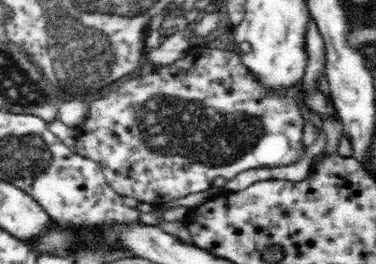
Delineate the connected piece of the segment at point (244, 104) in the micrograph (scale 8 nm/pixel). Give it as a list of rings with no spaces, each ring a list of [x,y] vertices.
[[[207,45],[194,47],[182,59],[160,68],[162,68],[160,73],[154,71],[146,75],[146,77],[140,76],[140,79],[124,79],[124,83],[120,83],[116,89],[112,89],[112,91],[104,93],[102,97],[94,99],[92,103],[89,103],[87,118],[77,127],[76,153],[97,161],[108,185],[116,193],[121,196],[134,197],[139,202],[146,202],[158,207],[162,203],[168,203],[173,199],[186,197],[191,193],[206,191],[218,183],[235,178],[241,171],[259,167],[280,167],[296,163],[296,161],[302,159],[306,149],[302,142],[303,129],[308,120],[304,119],[300,103],[294,97],[286,97],[286,91],[266,91],[260,85],[262,78],[259,78],[258,74],[253,73],[246,65],[242,64],[238,48],[211,49]]]

